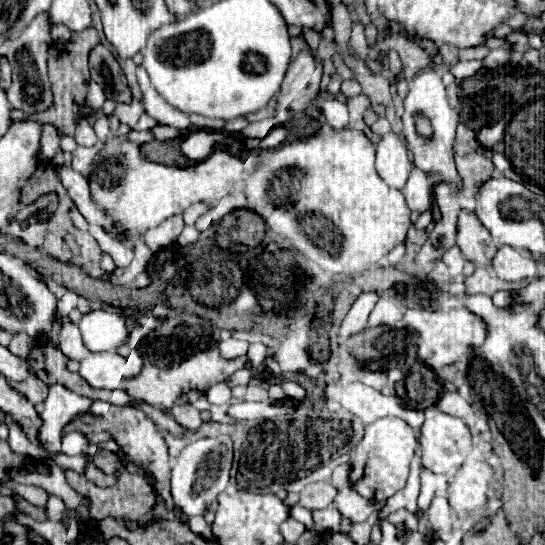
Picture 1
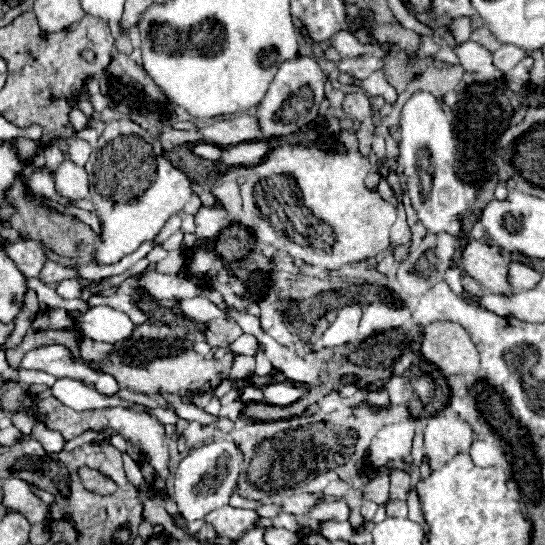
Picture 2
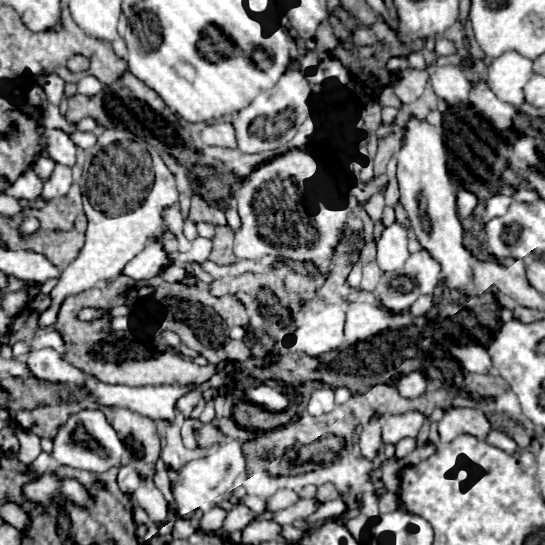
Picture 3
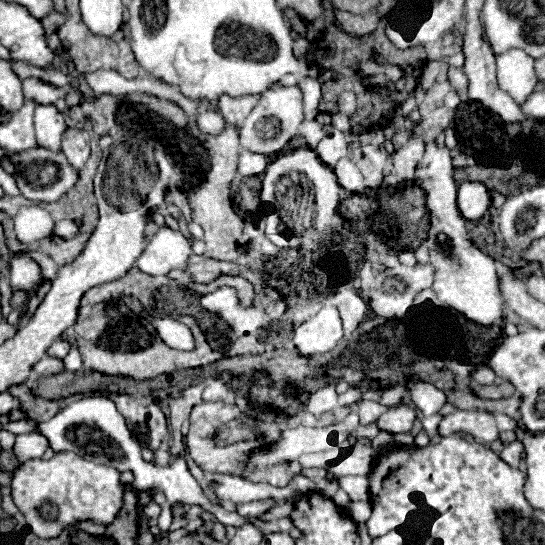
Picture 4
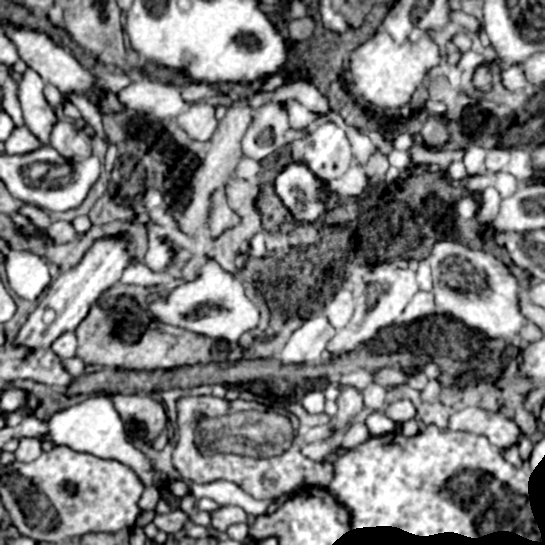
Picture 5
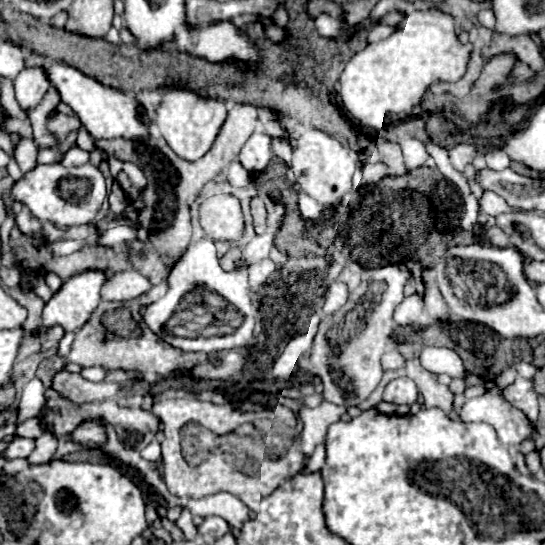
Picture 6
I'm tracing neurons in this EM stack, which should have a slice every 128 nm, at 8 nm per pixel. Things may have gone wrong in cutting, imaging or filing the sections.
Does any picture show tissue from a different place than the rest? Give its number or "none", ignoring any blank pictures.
none

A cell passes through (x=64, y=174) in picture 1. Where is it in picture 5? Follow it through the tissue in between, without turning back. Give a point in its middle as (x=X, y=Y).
(x=73, y=143)

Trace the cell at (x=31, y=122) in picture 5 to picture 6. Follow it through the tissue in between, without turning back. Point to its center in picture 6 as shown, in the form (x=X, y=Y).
(x=31, y=85)

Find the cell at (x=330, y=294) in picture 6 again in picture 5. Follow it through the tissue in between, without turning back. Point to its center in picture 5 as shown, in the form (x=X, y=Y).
(x=339, y=312)

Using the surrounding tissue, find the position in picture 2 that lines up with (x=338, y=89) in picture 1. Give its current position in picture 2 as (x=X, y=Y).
(x=334, y=96)

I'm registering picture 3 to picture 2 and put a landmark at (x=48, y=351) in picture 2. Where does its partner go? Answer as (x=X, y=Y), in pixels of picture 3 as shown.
(x=41, y=356)

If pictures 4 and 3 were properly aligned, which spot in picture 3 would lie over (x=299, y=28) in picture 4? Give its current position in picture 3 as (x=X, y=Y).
(x=292, y=33)

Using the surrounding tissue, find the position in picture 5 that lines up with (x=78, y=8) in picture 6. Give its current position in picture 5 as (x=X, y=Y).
(x=80, y=0)

